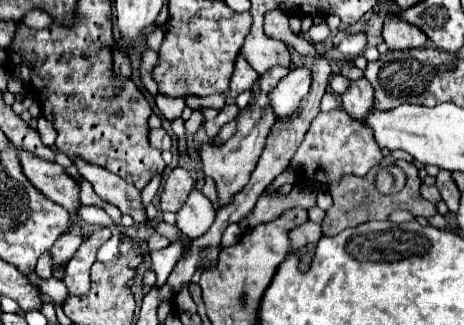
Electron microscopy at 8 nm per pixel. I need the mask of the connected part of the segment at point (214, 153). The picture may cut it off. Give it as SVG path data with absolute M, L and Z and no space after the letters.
M274 66L270 68L268 72L264 72L260 76L260 94L256 100L252 100L244 110L242 114L238 114L238 122L236 122L236 134L228 139L220 148L216 148L212 144L203 144L200 148L200 156L202 156L202 162L204 162L204 174L214 178L216 182L216 190L218 190L218 202L216 202L216 208L222 208L222 206L228 206L234 198L236 192L240 192L252 170L256 168L256 162L264 150L264 142L266 142L266 136L270 132L270 128L274 126L276 118L274 118L274 110L270 110L270 100L268 100L268 94L270 90L280 82L280 78L284 78L288 74L288 68L282 68L282 66Z

